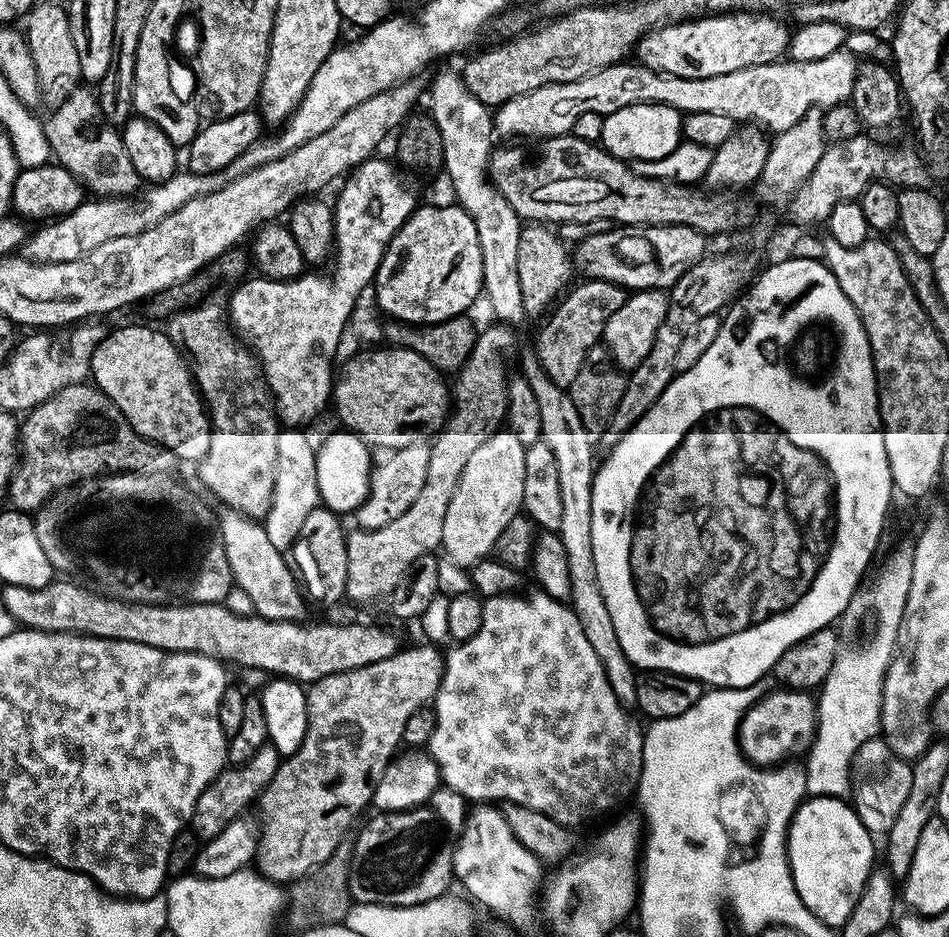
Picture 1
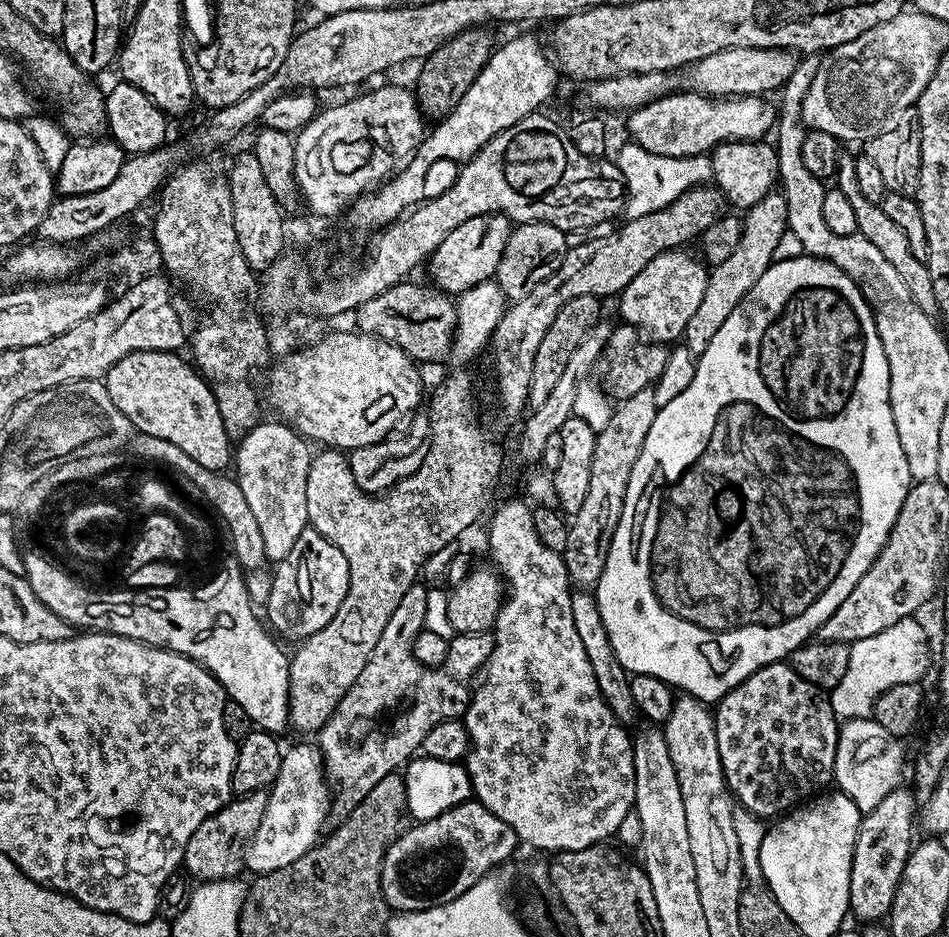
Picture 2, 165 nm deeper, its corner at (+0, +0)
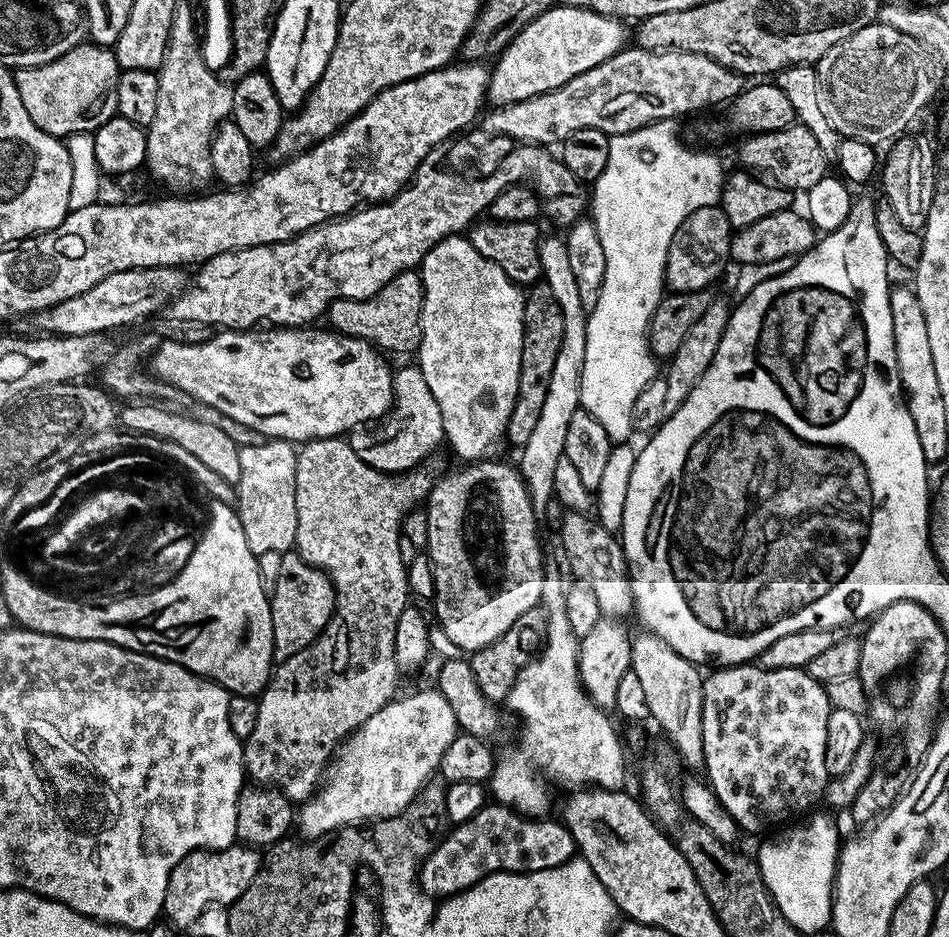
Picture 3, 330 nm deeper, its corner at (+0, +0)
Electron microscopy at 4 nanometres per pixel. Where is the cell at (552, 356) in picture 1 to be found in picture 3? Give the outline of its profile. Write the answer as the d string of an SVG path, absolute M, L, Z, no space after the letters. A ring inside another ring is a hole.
M537 282L527 289L524 297L524 341L522 342L522 362L520 363L520 381L518 394L514 402L512 417L506 433L507 443L522 446L534 434L538 418L546 402L547 387L553 373L554 362L563 338L562 310L545 282Z

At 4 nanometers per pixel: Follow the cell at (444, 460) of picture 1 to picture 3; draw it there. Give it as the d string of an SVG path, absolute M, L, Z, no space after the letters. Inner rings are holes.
M344 438L310 440L297 451L294 502L298 510L298 530L296 531L294 548L307 564L313 564L314 567L321 568L330 578L330 582L336 591L336 605L332 611L330 622L320 631L320 637L310 646L298 650L298 654L279 661L275 665L272 675L268 678L268 685L265 686L263 692L258 697L260 701L260 705L258 706L258 722L254 725L254 731L250 733L250 738L243 741L244 770L251 779L252 776L256 779L253 781L257 785L274 788L293 802L307 800L309 796L315 793L318 785L321 783L326 771L326 765L333 759L336 749L340 747L340 741L347 740L357 728L364 725L366 718L378 714L378 710L382 710L382 706L389 704L397 695L396 627L398 626L398 618L402 618L404 609L409 607L410 604L406 556L400 553L400 544L402 545L401 524L408 512L415 509L421 502L427 501L436 481L447 471L448 466L446 466L445 460L440 455L441 453L438 452L433 453L428 458L422 460L415 468L405 471L403 474L389 474L387 471L374 469L366 462L360 461L358 454L351 448L349 441Z

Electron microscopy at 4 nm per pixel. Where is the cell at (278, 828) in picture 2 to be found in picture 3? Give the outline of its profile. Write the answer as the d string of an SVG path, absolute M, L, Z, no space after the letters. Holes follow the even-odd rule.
M438 690L432 692L412 692L409 696L401 695L394 698L386 706L382 706L382 710L378 710L378 714L374 714L370 718L366 718L366 722L360 728L357 728L347 740L340 741L340 747L334 753L334 759L327 765L326 771L322 777L322 783L317 787L315 793L303 801L298 808L298 828L300 824L299 835L304 838L315 838L324 836L328 832L334 832L338 828L346 828L349 826L359 825L361 822L371 822L373 820L384 820L388 816L397 816L402 810L406 810L406 806L410 806L410 802L418 794L418 790L427 780L432 779L434 773L439 769L440 759L446 750L446 746L450 746L450 742L454 742L454 738L458 735L456 727L456 719L454 718L454 710L450 710L450 702L446 702L444 695Z

